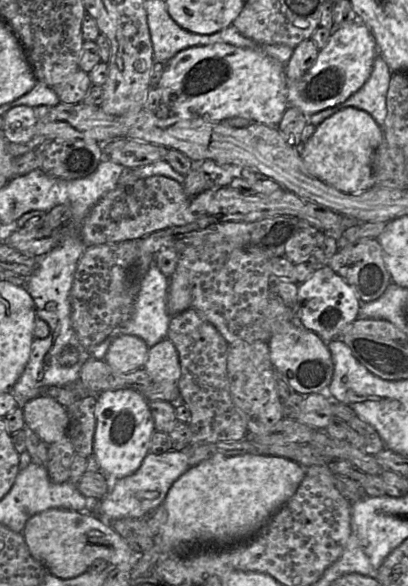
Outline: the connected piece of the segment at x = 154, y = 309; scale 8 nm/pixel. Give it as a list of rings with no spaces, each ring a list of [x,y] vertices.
[[[152,264],[144,277],[131,319],[120,326],[116,332],[97,345],[94,358],[103,360],[113,337],[116,335],[132,335],[141,338],[150,348],[167,338],[171,316],[167,309],[167,296],[170,279],[165,277],[155,264]]]

